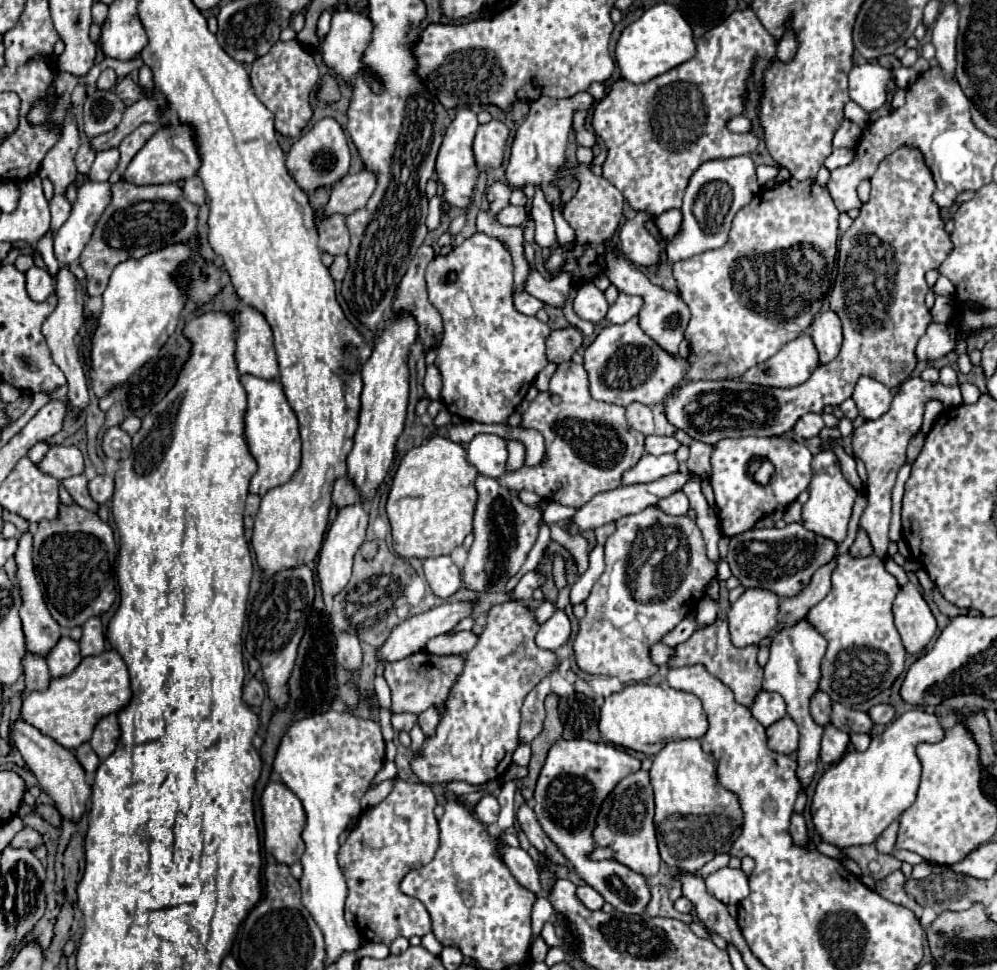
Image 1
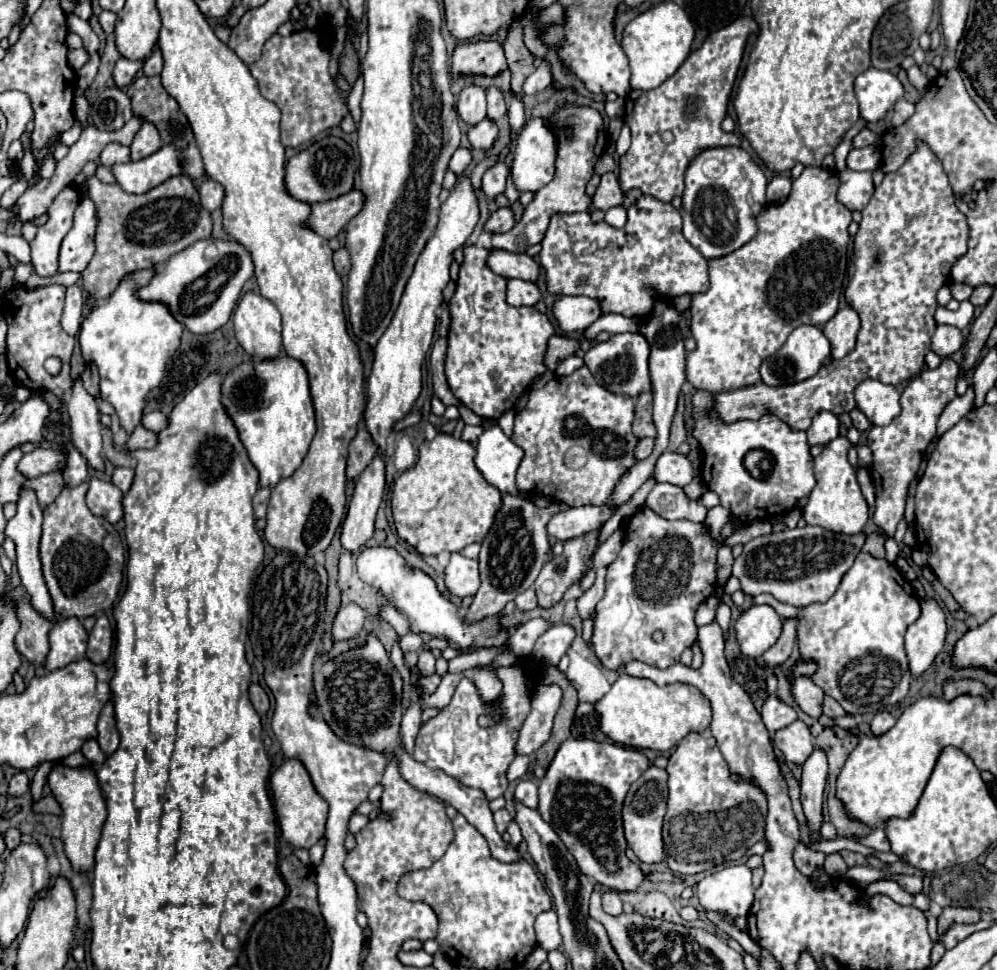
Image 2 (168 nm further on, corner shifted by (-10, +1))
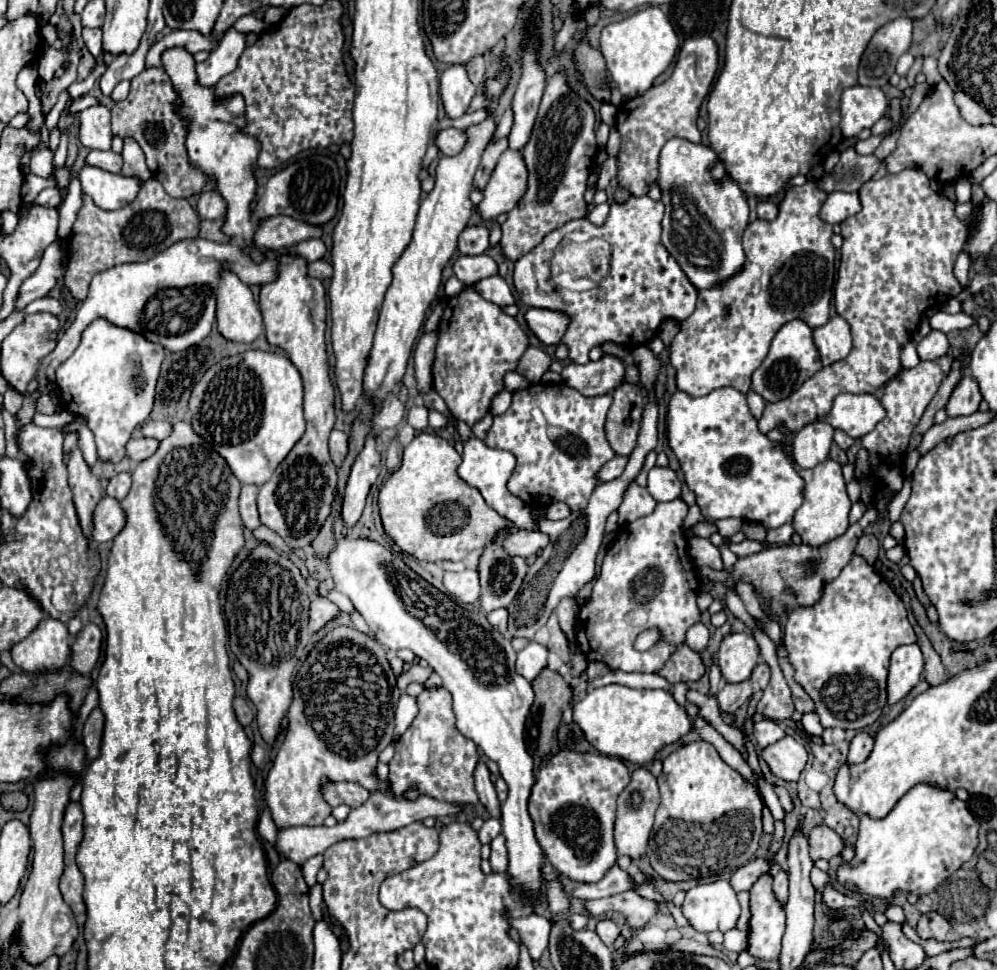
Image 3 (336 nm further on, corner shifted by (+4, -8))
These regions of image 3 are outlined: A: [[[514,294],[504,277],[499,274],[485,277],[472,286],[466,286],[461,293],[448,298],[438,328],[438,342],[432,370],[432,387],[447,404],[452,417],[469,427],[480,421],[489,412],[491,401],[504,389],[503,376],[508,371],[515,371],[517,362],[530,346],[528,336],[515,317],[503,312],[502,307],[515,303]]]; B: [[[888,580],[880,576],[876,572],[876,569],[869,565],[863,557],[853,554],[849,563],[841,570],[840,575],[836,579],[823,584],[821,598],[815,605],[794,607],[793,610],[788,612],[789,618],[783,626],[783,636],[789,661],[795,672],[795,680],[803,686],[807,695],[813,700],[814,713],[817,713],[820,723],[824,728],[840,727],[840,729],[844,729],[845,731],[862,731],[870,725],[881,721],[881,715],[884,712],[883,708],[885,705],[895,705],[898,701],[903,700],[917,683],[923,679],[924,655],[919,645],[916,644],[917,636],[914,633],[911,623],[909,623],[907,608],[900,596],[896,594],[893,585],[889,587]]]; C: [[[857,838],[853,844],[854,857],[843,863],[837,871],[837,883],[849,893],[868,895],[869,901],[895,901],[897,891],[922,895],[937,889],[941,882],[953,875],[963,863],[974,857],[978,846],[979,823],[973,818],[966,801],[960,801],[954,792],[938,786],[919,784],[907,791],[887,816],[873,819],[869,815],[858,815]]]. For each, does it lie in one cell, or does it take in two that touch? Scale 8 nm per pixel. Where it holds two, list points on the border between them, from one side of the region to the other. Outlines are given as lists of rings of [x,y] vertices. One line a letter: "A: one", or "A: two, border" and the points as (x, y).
A: two, border (471, 286), (484, 298), (501, 307)
B: two, border (915, 644), (901, 644), (890, 655), (886, 674), (886, 701), (888, 703)
C: one

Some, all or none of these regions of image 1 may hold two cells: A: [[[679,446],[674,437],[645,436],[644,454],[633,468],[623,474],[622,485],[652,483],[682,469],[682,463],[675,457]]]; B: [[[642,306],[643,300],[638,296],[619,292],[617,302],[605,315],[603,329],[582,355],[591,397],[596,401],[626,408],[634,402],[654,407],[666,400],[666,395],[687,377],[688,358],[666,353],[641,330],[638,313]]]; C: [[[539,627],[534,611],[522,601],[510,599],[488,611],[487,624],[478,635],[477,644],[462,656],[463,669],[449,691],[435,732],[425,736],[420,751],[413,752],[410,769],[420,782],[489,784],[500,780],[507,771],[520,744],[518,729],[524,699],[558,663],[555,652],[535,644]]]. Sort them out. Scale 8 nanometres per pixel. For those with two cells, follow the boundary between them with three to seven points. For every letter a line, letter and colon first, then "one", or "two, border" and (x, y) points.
A: two, border (644, 454), (658, 455), (667, 452), (674, 454)
B: two, border (637, 316), (635, 315), (621, 324), (604, 323)
C: one

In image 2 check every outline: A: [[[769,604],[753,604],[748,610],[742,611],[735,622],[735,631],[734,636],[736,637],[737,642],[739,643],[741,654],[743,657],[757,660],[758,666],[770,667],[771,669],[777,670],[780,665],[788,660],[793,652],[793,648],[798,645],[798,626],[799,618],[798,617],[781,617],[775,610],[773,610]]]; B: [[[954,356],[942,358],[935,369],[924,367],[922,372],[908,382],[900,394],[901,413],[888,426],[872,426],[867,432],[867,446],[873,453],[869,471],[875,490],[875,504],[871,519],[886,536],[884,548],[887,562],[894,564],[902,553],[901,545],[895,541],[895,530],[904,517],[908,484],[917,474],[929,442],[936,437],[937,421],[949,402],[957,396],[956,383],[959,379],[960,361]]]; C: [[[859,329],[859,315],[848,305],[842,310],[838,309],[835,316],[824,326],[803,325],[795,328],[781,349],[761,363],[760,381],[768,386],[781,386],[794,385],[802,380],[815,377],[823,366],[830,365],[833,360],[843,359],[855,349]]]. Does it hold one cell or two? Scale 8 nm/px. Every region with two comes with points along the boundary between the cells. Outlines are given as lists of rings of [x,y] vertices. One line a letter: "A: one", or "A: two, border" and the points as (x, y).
A: two, border (784, 617), (778, 638), (757, 660)
B: one
C: two, border (820, 326), (820, 330), (829, 342), (829, 351), (833, 359)

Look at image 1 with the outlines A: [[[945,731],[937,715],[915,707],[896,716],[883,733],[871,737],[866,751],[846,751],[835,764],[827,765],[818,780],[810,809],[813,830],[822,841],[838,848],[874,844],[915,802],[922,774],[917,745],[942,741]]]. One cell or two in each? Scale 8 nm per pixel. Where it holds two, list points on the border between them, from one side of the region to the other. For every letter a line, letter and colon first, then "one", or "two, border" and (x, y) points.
A: one

